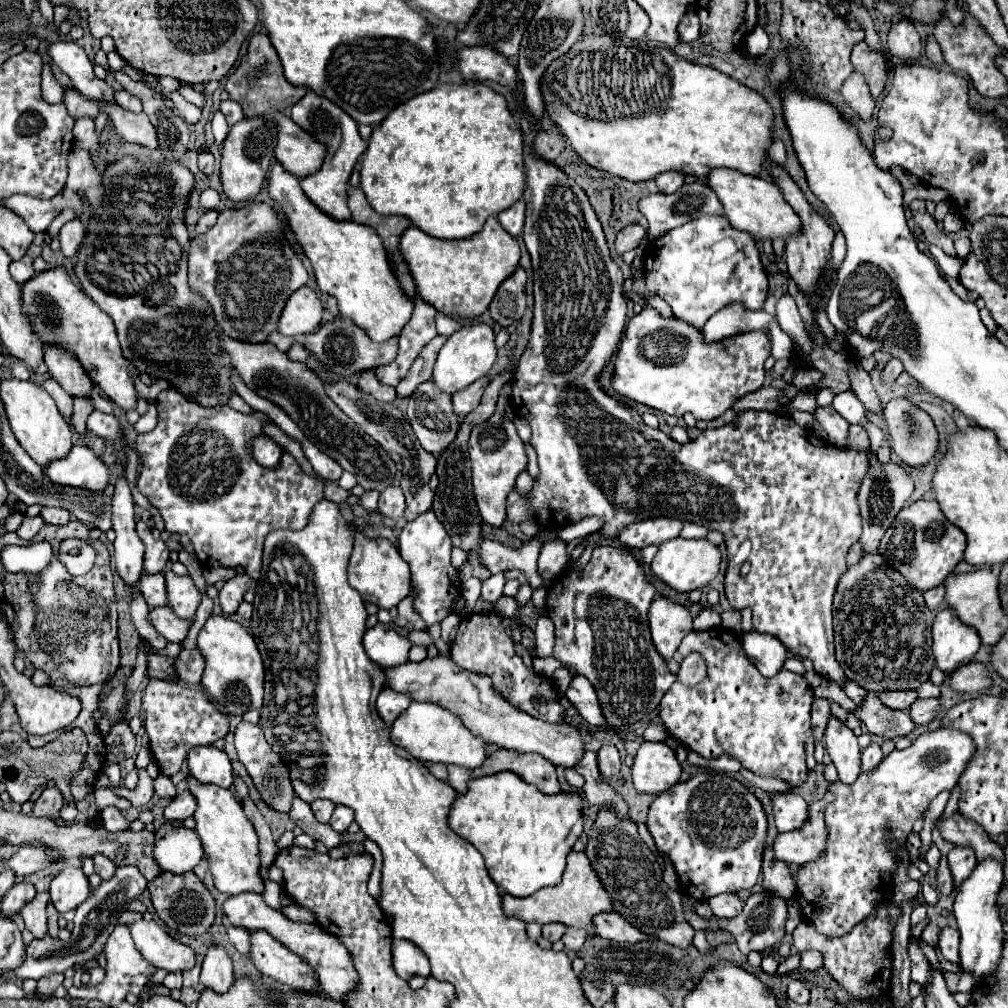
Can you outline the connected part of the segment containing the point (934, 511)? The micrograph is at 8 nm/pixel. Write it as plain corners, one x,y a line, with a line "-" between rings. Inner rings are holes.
918,500
898,512
890,530
886,530
878,552
894,570
898,570
910,582
910,586
924,592
940,586
948,578
948,574
954,572
956,564
962,560
964,548
966,536
960,528
946,522
938,502

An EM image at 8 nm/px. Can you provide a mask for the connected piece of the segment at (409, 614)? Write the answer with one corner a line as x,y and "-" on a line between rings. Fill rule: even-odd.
408,596
408,598
404,598
404,600
398,604
398,614
400,614
402,618
406,618
406,620
408,620
408,624
412,624
412,626
414,626
414,630
426,628
426,626
422,626
422,620
414,614
414,610
412,610
412,606
410,606
410,596

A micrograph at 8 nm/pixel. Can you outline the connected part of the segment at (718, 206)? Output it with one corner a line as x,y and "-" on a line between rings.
700,180
692,182
692,184
684,184
682,188
678,188
674,194
662,194
662,192
654,192
648,194
640,200
640,212
646,216
646,220
650,222
650,238
658,238
662,234
666,234
672,228
678,228
686,222
692,222
700,216
724,216
724,206
718,200
718,196
714,194
714,190
708,184
702,184

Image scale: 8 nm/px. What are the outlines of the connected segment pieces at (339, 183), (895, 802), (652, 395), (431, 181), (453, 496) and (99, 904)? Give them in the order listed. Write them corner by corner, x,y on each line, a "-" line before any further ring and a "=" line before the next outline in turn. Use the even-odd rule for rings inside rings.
308,90
306,96
298,104
292,106
292,120
302,130
312,134
316,142
326,146
326,158
322,162
322,168
314,174
300,178
300,186
304,194
328,216
336,220
350,220
350,210
346,204
346,186
348,186
348,178
352,174
352,168
358,156
366,150
366,142
358,134
358,124
342,108
334,106
334,102
314,94
312,90
=
938,728
934,732
920,734
912,742
912,746
904,750
894,750
892,754
884,756
874,770
860,772
854,784
842,784
838,780
828,786
828,792
834,794
834,802
828,804
824,812
824,822
828,828
826,850
816,860
798,866
798,870
792,874
792,880
798,888
796,902
800,906
802,916
808,918
808,924
812,924
826,938
840,938
850,934
856,924
860,924
868,914
872,914
872,910
890,900
894,890
894,870
900,858
890,848
888,840
892,840
898,850
908,844
908,836
912,834
914,822
922,818
926,806
940,792
952,790
956,786
972,754
974,742
970,742
968,734
962,734
954,728
=
646,306
628,322
626,338
622,340
622,346
614,358
612,388
638,404
646,404
672,416
684,416
686,412
692,412
698,420
712,420
732,408
732,404
744,394
762,388
766,374
764,362
768,356
770,342
762,332
742,332
720,342
702,344
700,330
686,326
682,320
664,320
652,306
=
438,84
434,90
430,90
426,94
420,94
418,98
412,98
410,102
406,102
406,106
398,106
398,110
394,110
394,114
390,114
390,118
386,118
386,122
382,122
382,126
374,128
374,132
368,140
368,150
362,156
360,186
362,186
370,206
376,212
406,216
422,232
426,232
430,236
436,236
436,238
454,240
454,238
468,238
468,236
476,234
478,230
482,230
488,216
496,216
502,210
510,208
514,202
518,202
524,194
524,188
526,188
524,172
526,170
524,170
522,130
520,130
518,122
514,120
514,116
510,114
506,98
502,94
498,94
496,90
492,90
490,86
486,86
486,84
=
506,368
504,372
498,372
496,376
490,378
486,390
484,390
484,396
482,396
482,402
478,404
476,410
472,410
464,422
460,424
460,430
454,438
454,442
440,454
438,458
438,468
436,468
436,474
440,478
440,484
436,488
436,494
434,494
434,504
432,504
432,510
438,514
438,520
446,526
450,538
452,538
452,544
470,552
474,550
474,546
478,544
480,540
480,514
478,514
478,508
476,508
476,502
474,502
474,494
472,494
472,480
470,480
470,460
468,460
468,438
470,438
470,430
478,424
478,422
484,422
488,420
494,410
496,410
496,400
498,400
498,394
502,390
502,386
512,378
512,370
=
136,866
118,868
114,878
110,878
110,880
102,882
98,888
94,888
90,892
90,896
76,908
74,930
72,930
72,936
70,936
68,942
60,942
58,938
46,936
42,940
32,940
32,944
28,944
22,966
12,970
14,980
24,982
26,978
36,978
38,980
38,978
48,976
48,974
64,974
68,968
82,966
84,962
96,958
102,952
110,932
118,924
118,914
124,912
126,904
130,900
134,900
144,888
146,888
146,878
142,878
142,874
138,872
-
118,892
124,892
124,902
118,902

